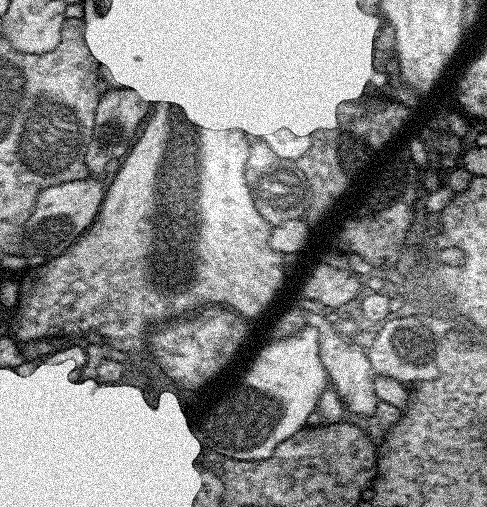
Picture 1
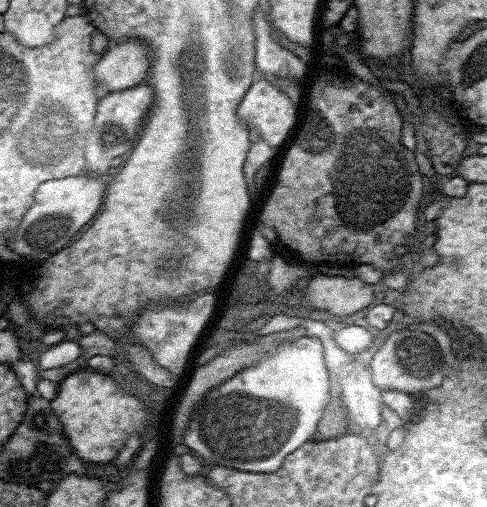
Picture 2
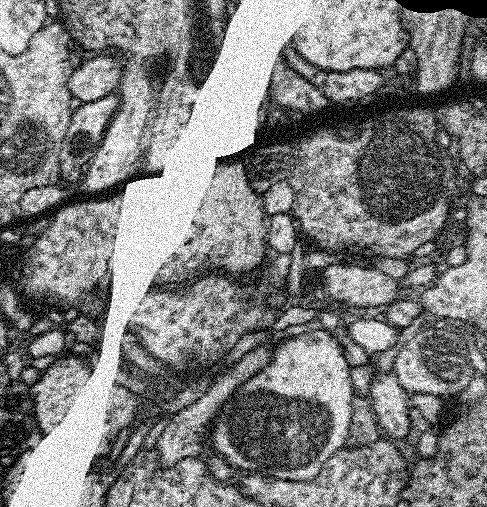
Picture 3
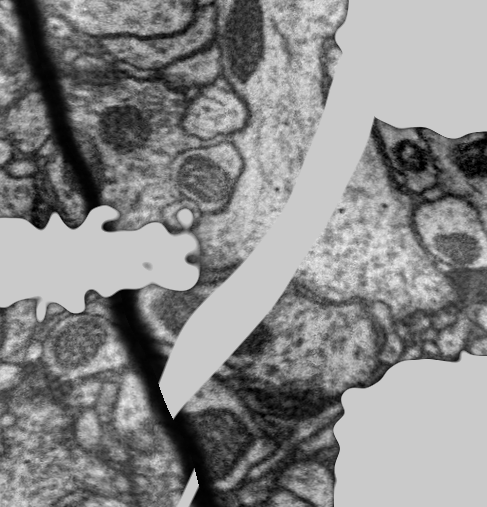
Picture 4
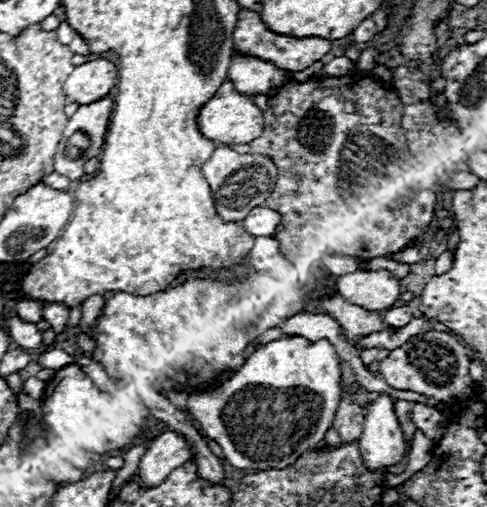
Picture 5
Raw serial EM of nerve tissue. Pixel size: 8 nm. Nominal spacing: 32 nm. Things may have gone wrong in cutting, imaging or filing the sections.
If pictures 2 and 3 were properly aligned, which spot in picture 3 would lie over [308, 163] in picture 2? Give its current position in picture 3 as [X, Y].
[338, 152]

